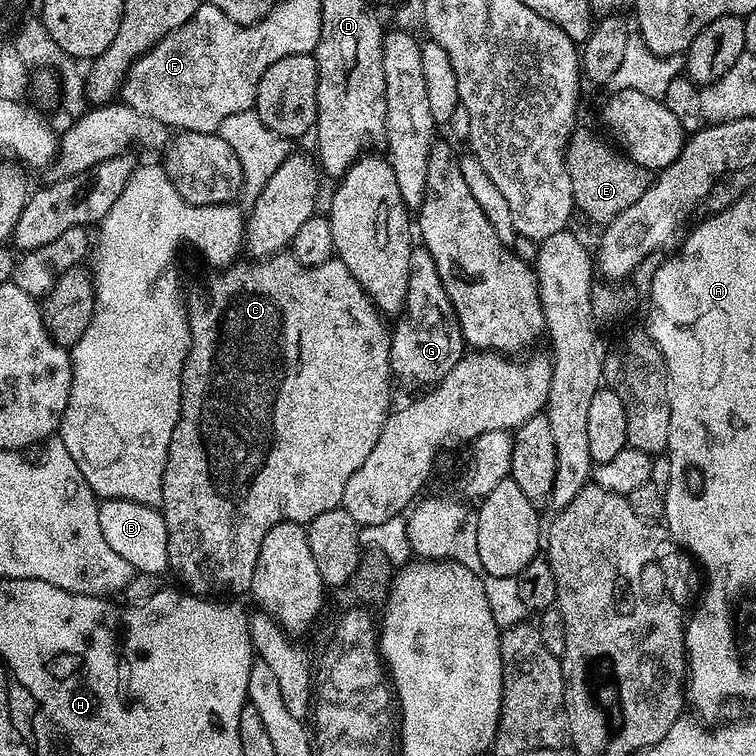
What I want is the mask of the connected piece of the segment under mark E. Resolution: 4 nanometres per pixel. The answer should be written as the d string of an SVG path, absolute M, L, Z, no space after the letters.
M577 130L573 132L572 139L568 142L568 150L564 154L570 174L573 205L579 211L581 208L598 226L611 223L618 218L618 214L622 214L622 210L634 206L634 202L642 198L650 183L649 169L638 166L623 151L609 144L595 140L588 132Z

